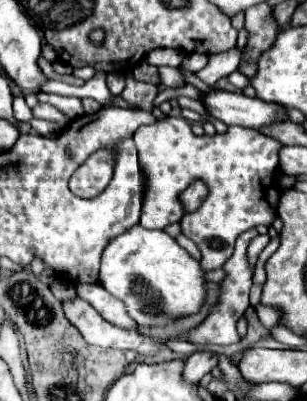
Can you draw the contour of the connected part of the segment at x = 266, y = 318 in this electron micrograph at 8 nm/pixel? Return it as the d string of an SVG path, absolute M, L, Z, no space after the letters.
M256 304L256 314L258 314L260 322L266 326L266 330L272 330L272 328L280 326L282 310L278 310L274 306L266 306L266 304Z

